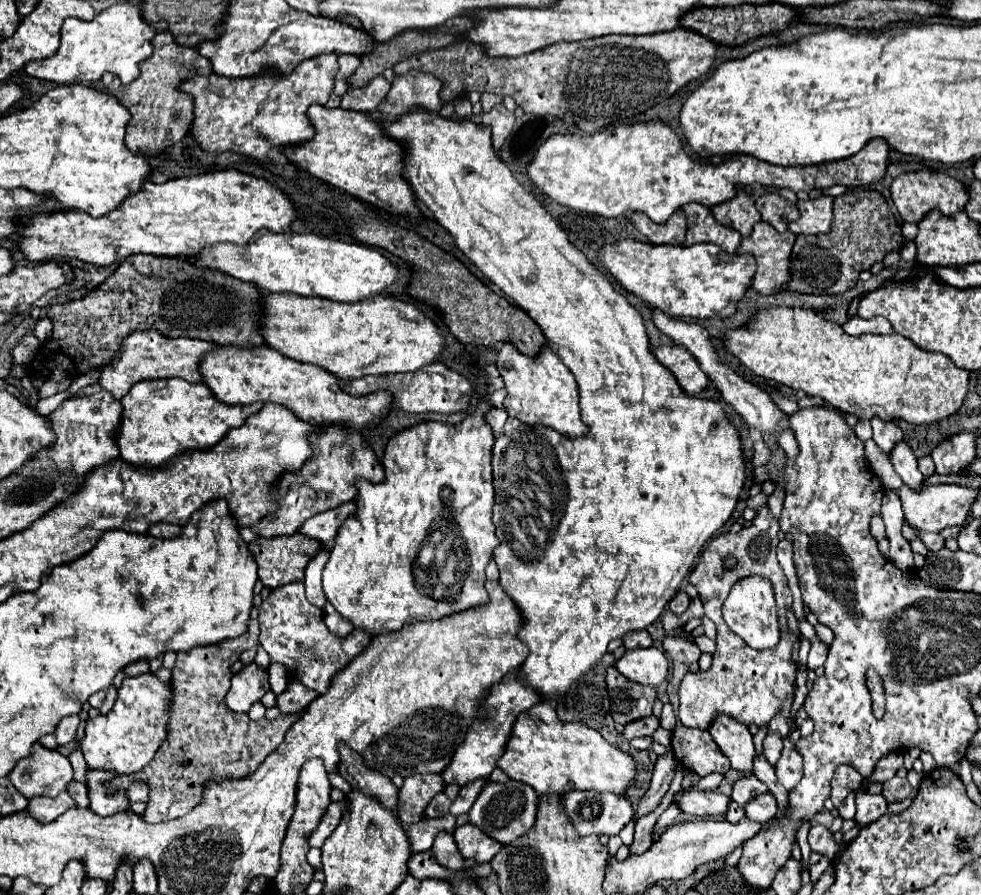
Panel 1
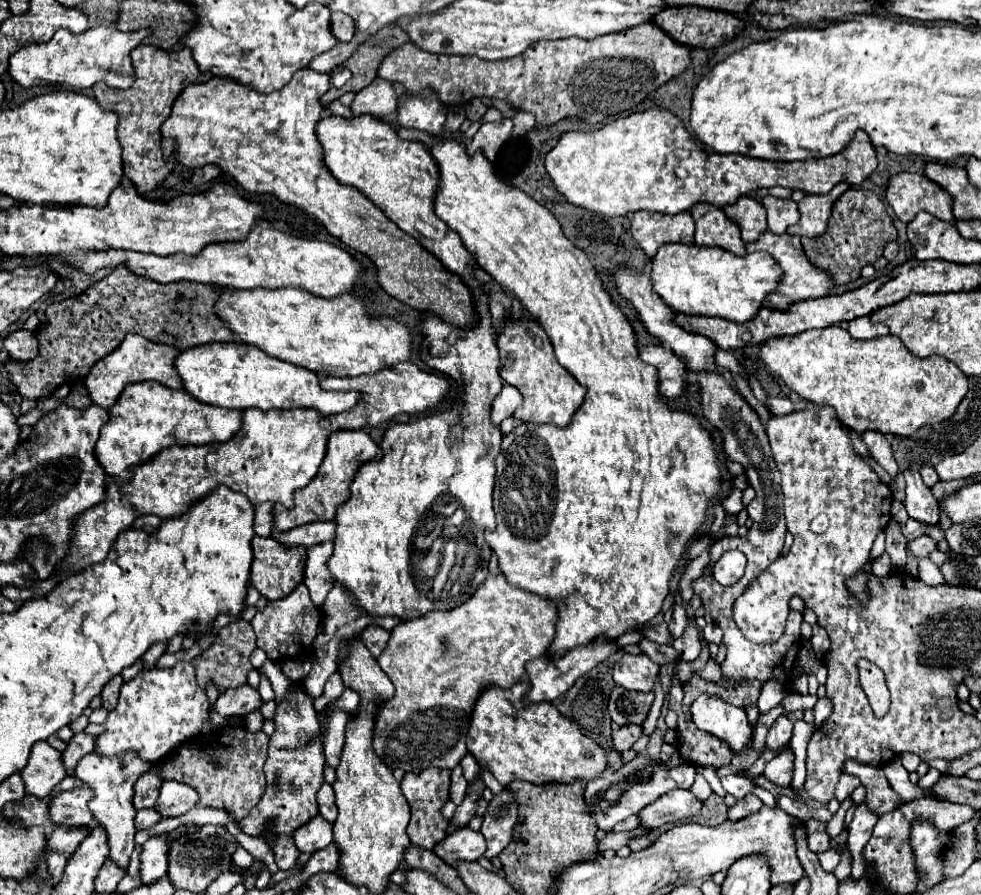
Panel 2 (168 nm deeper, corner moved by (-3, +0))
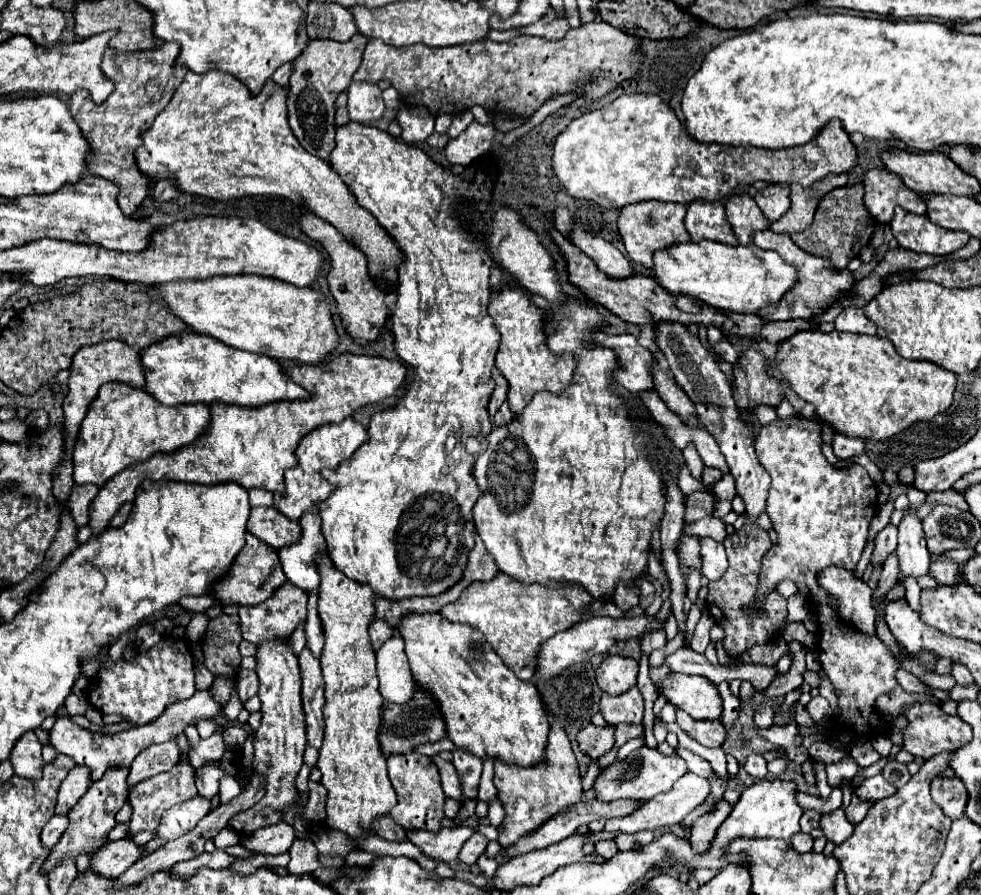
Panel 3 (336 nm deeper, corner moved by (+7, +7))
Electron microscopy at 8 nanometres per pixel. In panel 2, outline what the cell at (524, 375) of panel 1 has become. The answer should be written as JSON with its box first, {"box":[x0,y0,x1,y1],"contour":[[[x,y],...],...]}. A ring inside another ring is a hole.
{"box":[498,315,586,427],"contour":[[[522,315],[518,319],[510,317],[510,323],[498,337],[500,349],[500,377],[518,387],[524,395],[524,403],[516,409],[514,417],[522,423],[552,423],[558,427],[566,427],[578,407],[586,397],[586,389],[556,361],[554,347],[544,333],[544,329],[530,315]]]}

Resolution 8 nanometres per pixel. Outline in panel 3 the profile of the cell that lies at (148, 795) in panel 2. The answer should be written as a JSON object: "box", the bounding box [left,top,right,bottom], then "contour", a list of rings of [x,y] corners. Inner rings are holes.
{"box":[128,740,180,786],"contour":[[[168,740],[168,742],[162,742],[162,744],[148,746],[146,750],[142,750],[134,758],[134,764],[130,766],[128,784],[132,786],[132,784],[138,784],[138,782],[142,782],[150,776],[166,772],[178,760],[180,760],[180,748],[178,748],[176,740]]]}

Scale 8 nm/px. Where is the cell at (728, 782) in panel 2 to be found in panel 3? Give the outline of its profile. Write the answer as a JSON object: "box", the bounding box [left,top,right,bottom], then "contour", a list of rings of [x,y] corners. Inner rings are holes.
{"box":[674,746,716,778],"contour":[[[676,746],[674,750],[676,750],[676,754],[688,764],[690,772],[694,772],[694,774],[698,774],[698,776],[702,776],[702,778],[714,778],[714,776],[716,776],[714,770],[710,768],[710,764],[708,764],[704,758],[694,756],[694,752],[690,752],[690,750],[682,748],[682,746]]]}

